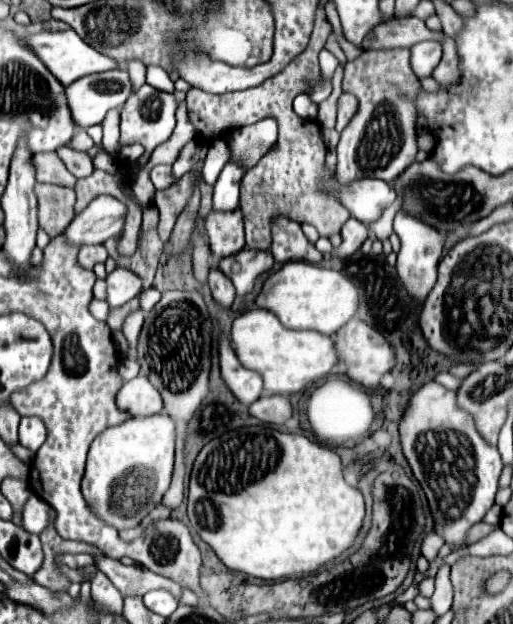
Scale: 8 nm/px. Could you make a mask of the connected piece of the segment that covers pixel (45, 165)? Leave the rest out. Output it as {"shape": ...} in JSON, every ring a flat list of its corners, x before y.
{"shape":[[55,152,35,154,31,158,31,164,35,166,37,182,49,182,59,186,75,186,77,182,77,178,65,168,65,164,55,156]]}

